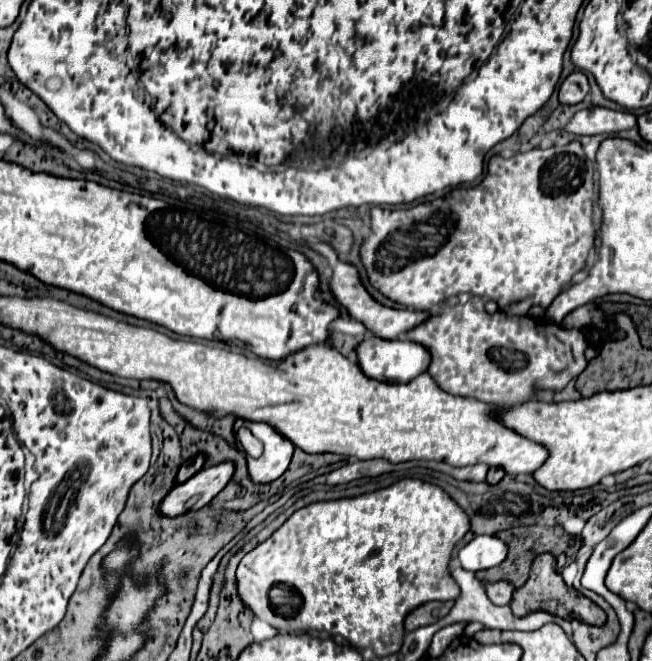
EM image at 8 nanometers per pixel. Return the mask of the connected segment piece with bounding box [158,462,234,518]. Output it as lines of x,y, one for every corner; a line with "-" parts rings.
222,462
222,464
200,470
194,478
186,480
184,484
174,486
166,494
166,498
160,502
158,512
162,516
176,518
190,510
200,510
220,490
224,490
224,486
232,480
232,474
234,474
232,462

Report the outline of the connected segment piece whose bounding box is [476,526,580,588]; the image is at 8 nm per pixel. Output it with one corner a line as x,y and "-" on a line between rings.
520,526
520,528
510,528
506,532
498,532
498,538
506,542
508,546
508,556
506,560
496,566
496,568
490,568
486,572
478,572
478,580
482,582
498,582
498,580
506,580
510,582
514,588
520,588
522,584
529,578
531,565
534,560
534,556
538,552
550,552
552,556
557,557
557,565
563,567
566,565
566,554
568,554
568,560
574,558
576,554
576,548
580,546
578,538
570,536
568,532
564,532
564,528
546,528
546,526

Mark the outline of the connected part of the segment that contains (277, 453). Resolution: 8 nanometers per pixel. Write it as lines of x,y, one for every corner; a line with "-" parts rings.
236,420
234,432
238,432
240,428
248,428
264,444
264,452
258,460
246,458
248,460
248,476
252,478
252,482
268,484
268,482
274,482
276,478
280,478
286,472
292,452
294,452
294,446
290,444
290,440
286,440
284,436
278,436
278,432
268,428
268,424

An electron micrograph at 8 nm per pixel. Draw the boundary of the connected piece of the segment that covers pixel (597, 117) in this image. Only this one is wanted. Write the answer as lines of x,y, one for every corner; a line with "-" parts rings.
588,108
580,110
566,124
566,132
576,136
592,136
592,134
618,134
622,130
630,130
636,126
636,118
630,112
618,112
608,108

